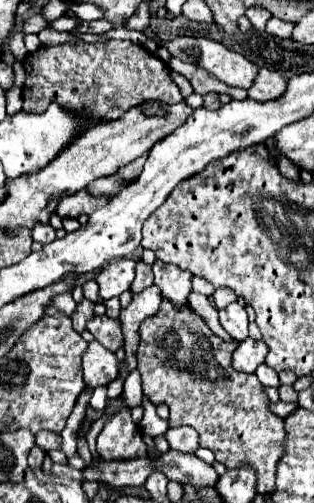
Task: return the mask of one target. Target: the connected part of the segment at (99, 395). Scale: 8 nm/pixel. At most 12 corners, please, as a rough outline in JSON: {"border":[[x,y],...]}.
{"border":[[107,386],[95,388],[91,408],[103,410]]}

